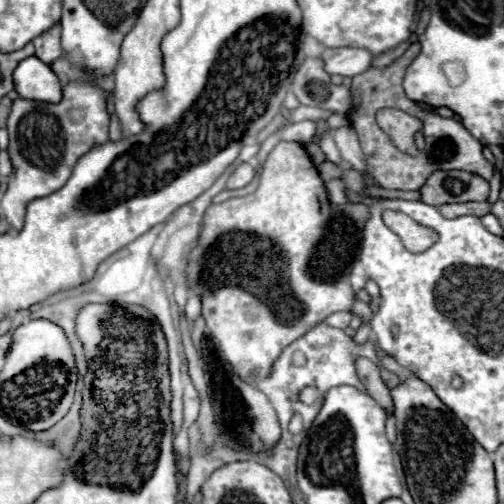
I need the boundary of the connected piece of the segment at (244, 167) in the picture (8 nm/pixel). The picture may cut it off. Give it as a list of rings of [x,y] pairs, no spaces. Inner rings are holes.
[[[240,163],[240,165],[234,169],[234,173],[228,177],[226,187],[228,187],[228,189],[246,187],[246,185],[254,179],[254,175],[256,175],[256,171],[254,171],[254,167],[252,167],[250,163]]]

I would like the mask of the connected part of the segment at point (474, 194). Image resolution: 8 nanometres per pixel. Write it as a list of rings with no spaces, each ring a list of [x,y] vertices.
[[[436,171],[420,189],[422,201],[434,207],[444,203],[486,201],[488,191],[490,187],[486,179],[466,171]]]

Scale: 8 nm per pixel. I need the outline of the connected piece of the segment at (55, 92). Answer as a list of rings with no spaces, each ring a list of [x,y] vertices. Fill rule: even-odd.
[[[28,57],[16,67],[14,85],[22,99],[40,103],[58,103],[62,99],[62,85],[58,77],[36,57]]]

